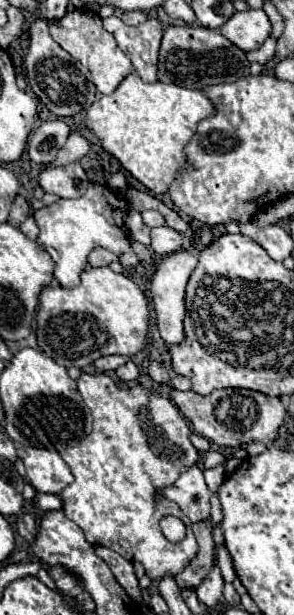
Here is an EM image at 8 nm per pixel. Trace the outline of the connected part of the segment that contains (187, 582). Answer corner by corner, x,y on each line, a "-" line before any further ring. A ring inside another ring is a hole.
200,521
200,523
192,525
192,531
194,531
196,541
198,541
198,553
184,567
184,571
180,571
174,577
178,587
182,587
182,589
196,589
204,581
204,577
210,573
212,561
214,561
214,539
212,539
210,525

